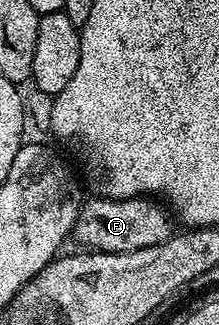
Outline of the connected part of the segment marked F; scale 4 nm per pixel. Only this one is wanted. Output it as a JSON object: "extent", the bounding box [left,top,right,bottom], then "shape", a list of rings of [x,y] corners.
{"extent":[75,195,175,253],"shape":[[[100,195],[90,198],[90,201],[89,198],[82,200],[75,226],[75,238],[81,244],[78,246],[86,250],[98,253],[130,253],[143,247],[155,247],[175,232],[170,210],[160,200],[150,199],[145,195],[131,199],[110,199]]]}

